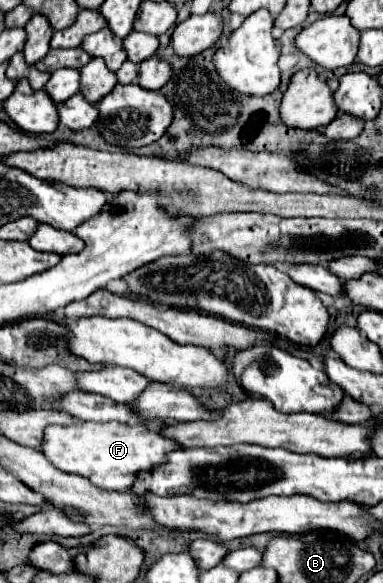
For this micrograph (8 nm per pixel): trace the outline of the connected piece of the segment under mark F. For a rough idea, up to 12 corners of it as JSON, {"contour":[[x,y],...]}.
{"contour":[[143,424],[49,426],[43,454],[129,490],[179,444]]}

